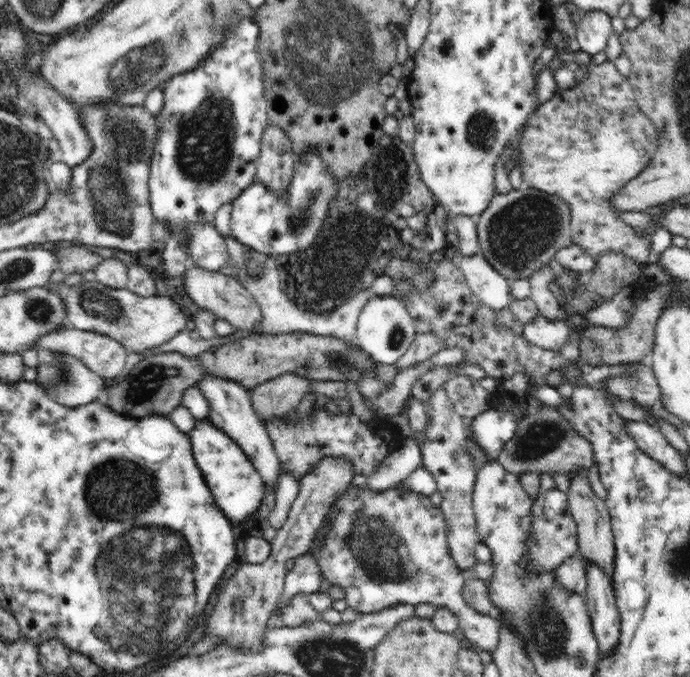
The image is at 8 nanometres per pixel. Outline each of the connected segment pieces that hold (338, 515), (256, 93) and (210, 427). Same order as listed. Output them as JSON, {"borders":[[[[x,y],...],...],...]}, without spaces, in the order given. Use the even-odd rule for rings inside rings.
{"borders":[[[[350,484],[333,502],[333,505],[329,508],[327,513],[328,516],[326,516],[323,524],[326,526],[321,528],[322,530],[320,529],[320,532],[318,531],[315,537],[316,542],[318,542],[318,537],[323,537],[323,541],[319,542],[319,547],[313,550],[312,555],[320,569],[321,577],[326,580],[326,582],[329,582],[334,586],[339,586],[344,591],[348,607],[353,608],[358,613],[364,614],[376,612],[400,603],[417,605],[422,604],[423,602],[424,604],[435,604],[439,607],[446,607],[457,616],[460,636],[468,638],[472,644],[476,644],[482,651],[486,650],[492,652],[496,648],[499,639],[500,621],[498,618],[495,618],[494,615],[485,615],[476,612],[476,610],[466,603],[466,599],[464,599],[462,592],[464,590],[464,582],[468,579],[468,575],[456,564],[456,561],[454,561],[452,555],[450,555],[450,551],[448,551],[448,539],[446,539],[448,537],[448,530],[446,520],[442,514],[442,509],[439,506],[432,505],[429,495],[416,493],[414,491],[400,491],[400,489],[397,488],[397,485],[388,490],[376,493],[376,491],[368,489],[368,487],[359,488]]],[[[246,16],[226,30],[224,43],[217,45],[198,67],[172,76],[162,86],[164,108],[156,114],[156,146],[150,160],[150,204],[157,220],[169,226],[214,222],[219,208],[231,203],[257,180],[257,162],[264,129],[268,126],[263,66],[256,50],[259,28],[255,17]]],[[[208,419],[198,420],[188,436],[192,443],[196,465],[202,471],[216,504],[230,523],[243,527],[244,522],[254,515],[262,502],[265,488],[260,473],[232,437],[226,435]]]]}

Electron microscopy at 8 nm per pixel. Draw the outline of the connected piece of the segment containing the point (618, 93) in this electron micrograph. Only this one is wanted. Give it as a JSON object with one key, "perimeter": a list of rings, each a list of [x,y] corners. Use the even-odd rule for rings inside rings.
{"perimeter":[[[612,61],[589,63],[586,67],[590,68],[590,80],[586,78],[573,87],[559,88],[550,100],[538,107],[524,126],[518,148],[524,186],[556,195],[570,207],[572,242],[594,260],[604,251],[616,251],[644,266],[648,264],[652,251],[652,234],[639,234],[637,228],[628,226],[617,214],[617,208],[611,205],[611,198],[648,166],[658,148],[658,131],[638,106],[627,77],[618,72]]]}

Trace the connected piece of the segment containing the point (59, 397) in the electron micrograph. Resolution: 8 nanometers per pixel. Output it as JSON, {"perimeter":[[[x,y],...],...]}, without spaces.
{"perimeter":[[[54,351],[52,360],[56,359],[60,367],[68,370],[66,378],[70,380],[54,388],[50,388],[49,385],[46,394],[67,408],[76,408],[98,401],[98,396],[105,388],[104,380],[97,378],[95,373],[74,356]]]}

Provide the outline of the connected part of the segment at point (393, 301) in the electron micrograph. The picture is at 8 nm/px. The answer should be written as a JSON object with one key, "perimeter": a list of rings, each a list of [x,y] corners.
{"perimeter":[[[374,296],[358,316],[355,340],[357,346],[367,352],[376,363],[393,365],[415,339],[417,332],[414,325],[411,314],[408,314],[404,303],[396,296]]]}

